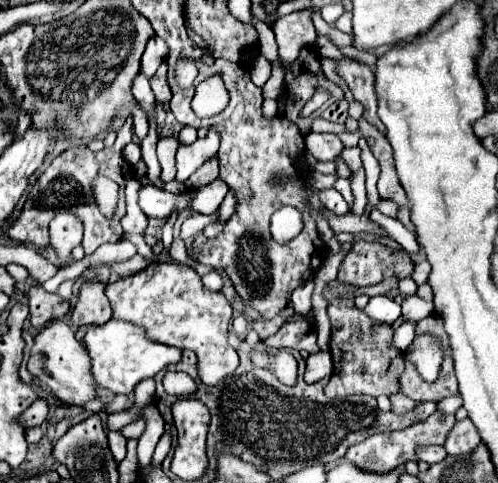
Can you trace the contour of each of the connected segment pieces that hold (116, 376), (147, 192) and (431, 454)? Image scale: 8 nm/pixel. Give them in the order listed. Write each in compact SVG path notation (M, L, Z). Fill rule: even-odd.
M110 318L106 324L90 326L84 336L84 346L92 360L90 372L94 376L96 388L110 390L112 394L130 394L140 380L156 376L168 364L174 364L182 358L182 350L152 342L144 336L144 330L140 326L114 318Z
M146 184L138 190L138 204L148 218L168 218L172 214L174 206L178 206L180 212L184 212L188 202L190 202L190 194L176 196L172 192L160 190L150 184Z
M426 446L426 448L418 448L418 458L428 462L428 464L436 464L442 458L446 458L448 452L444 450L444 446Z

